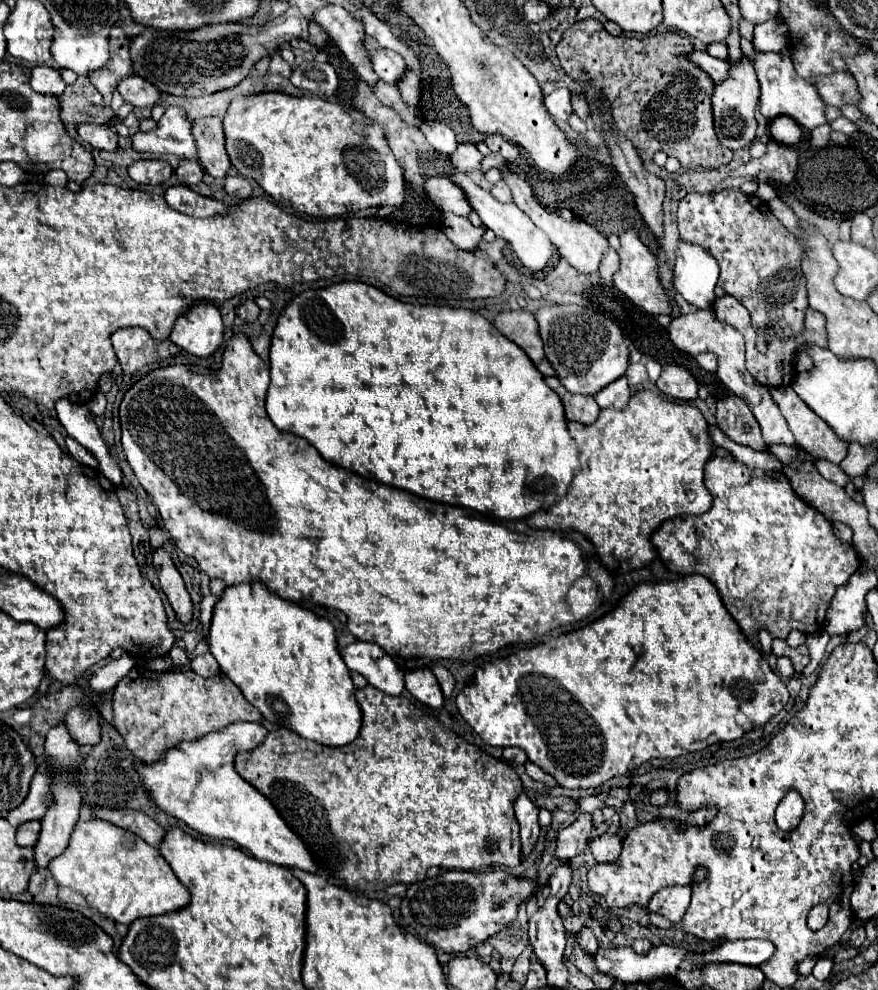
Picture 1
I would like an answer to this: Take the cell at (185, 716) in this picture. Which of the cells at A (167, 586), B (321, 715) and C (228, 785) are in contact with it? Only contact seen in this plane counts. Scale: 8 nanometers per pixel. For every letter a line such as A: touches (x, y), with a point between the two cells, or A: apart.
A: apart
B: touches (242, 694)
C: touches (199, 738)

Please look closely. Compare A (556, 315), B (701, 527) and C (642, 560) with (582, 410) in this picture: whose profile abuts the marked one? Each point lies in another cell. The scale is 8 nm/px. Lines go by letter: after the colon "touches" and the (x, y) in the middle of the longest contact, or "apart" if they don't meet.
A: touches (570, 391)
B: apart
C: touches (585, 423)

